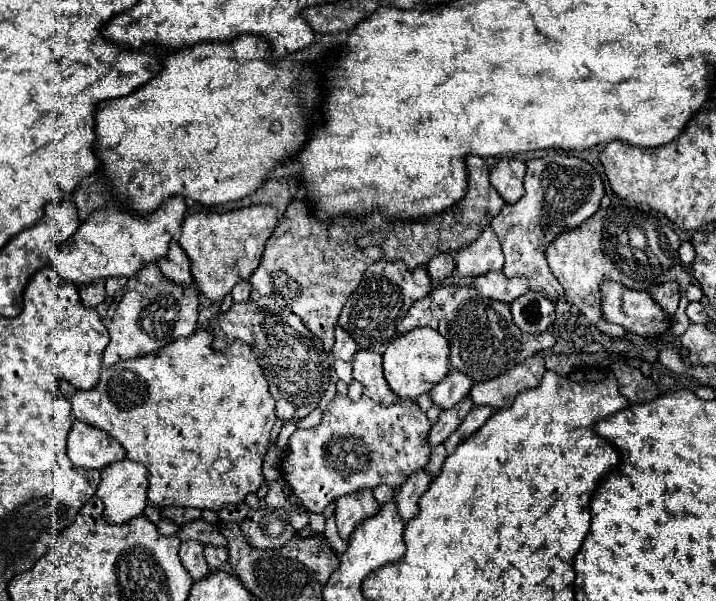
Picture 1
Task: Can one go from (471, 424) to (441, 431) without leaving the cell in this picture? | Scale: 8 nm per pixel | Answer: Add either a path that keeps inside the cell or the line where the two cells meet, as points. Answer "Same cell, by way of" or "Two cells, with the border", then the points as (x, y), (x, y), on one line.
Two cells, with the border (444, 444), (448, 437), (451, 437), (454, 431), (464, 422), (468, 413), (475, 406)

